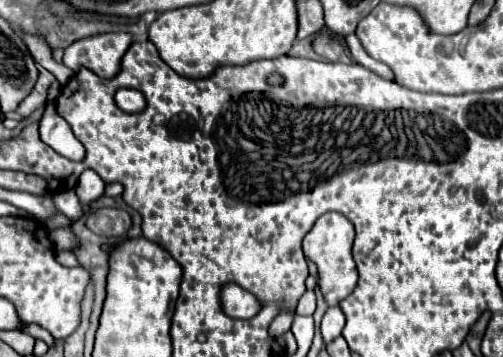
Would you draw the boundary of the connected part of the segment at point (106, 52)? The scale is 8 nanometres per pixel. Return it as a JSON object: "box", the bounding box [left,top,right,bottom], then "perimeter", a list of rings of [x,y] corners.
{"box":[63,33,133,79],"perimeter":[[[105,33],[75,41],[65,49],[63,65],[75,73],[85,67],[103,79],[113,79],[119,73],[121,57],[131,41],[133,37],[129,33]]]}

